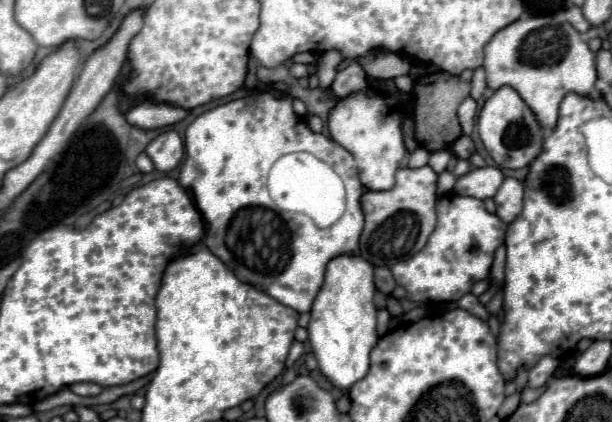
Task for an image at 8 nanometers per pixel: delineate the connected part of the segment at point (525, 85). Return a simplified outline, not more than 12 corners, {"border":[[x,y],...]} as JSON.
{"border":[[528,16],[484,46],[488,88],[512,86],[544,130],[590,96],[592,50],[560,16]]}

